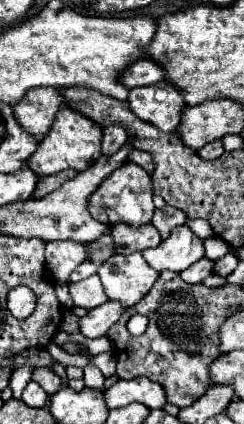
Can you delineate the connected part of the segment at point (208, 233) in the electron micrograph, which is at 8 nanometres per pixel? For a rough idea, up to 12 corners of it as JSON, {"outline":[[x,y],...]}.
{"outline":[[203,219],[188,220],[187,225],[202,239],[214,235]]}

